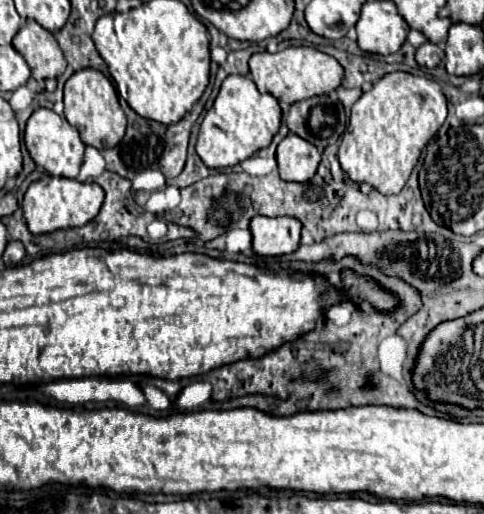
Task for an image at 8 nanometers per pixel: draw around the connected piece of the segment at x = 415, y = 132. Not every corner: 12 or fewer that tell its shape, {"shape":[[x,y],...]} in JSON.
{"shape":[[387,73],[353,105],[337,159],[405,187],[445,117],[437,81]]}

